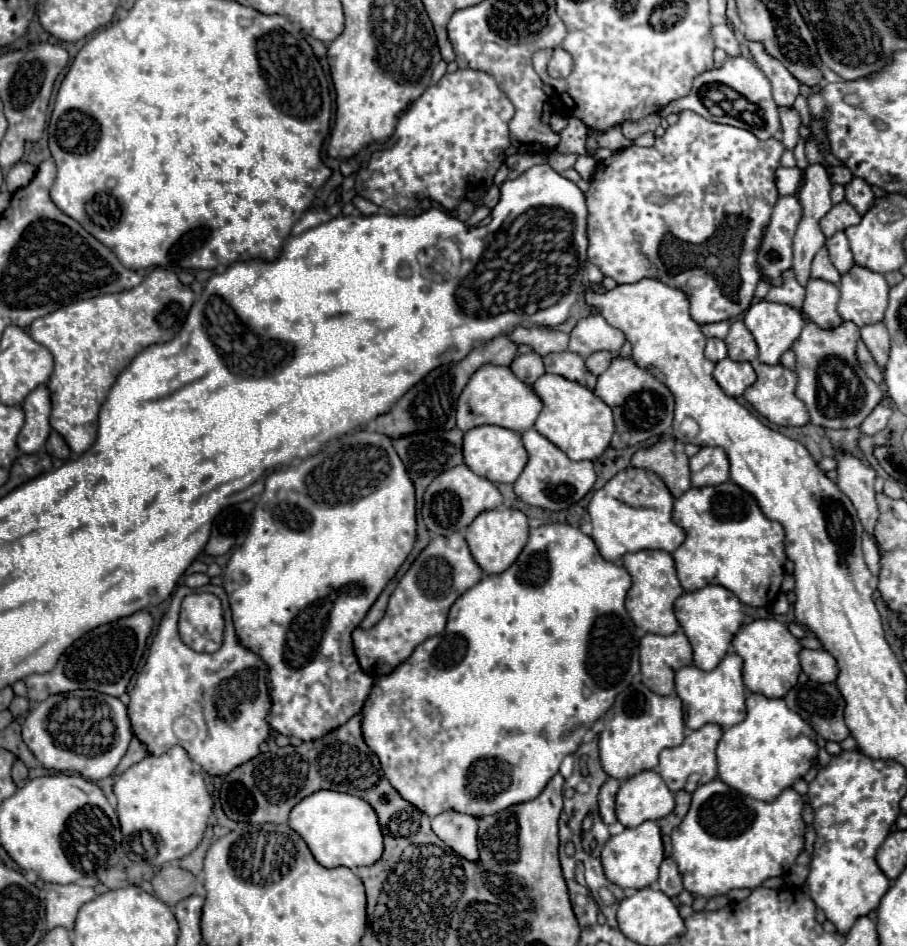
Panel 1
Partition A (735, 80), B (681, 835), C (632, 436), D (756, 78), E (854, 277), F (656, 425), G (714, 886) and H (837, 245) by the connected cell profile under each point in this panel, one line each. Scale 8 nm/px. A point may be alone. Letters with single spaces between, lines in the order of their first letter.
A D
B G
C F
E
H

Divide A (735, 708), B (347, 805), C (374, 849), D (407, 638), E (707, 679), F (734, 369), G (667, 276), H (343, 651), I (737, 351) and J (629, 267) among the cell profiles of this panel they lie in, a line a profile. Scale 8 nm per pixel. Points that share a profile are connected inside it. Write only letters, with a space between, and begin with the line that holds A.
A E
B C
D
F
G J
H
I

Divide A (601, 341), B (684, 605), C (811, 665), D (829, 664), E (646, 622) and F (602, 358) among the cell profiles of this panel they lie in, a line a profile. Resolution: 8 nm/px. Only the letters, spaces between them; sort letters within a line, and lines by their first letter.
A
B
C D
E
F

